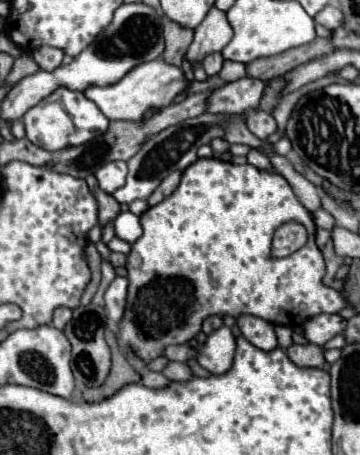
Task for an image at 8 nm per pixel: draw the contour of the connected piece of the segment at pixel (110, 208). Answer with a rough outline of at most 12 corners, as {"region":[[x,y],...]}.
{"region":[[95,175],[87,183],[99,201],[99,223],[119,215],[113,195],[97,187]]}

